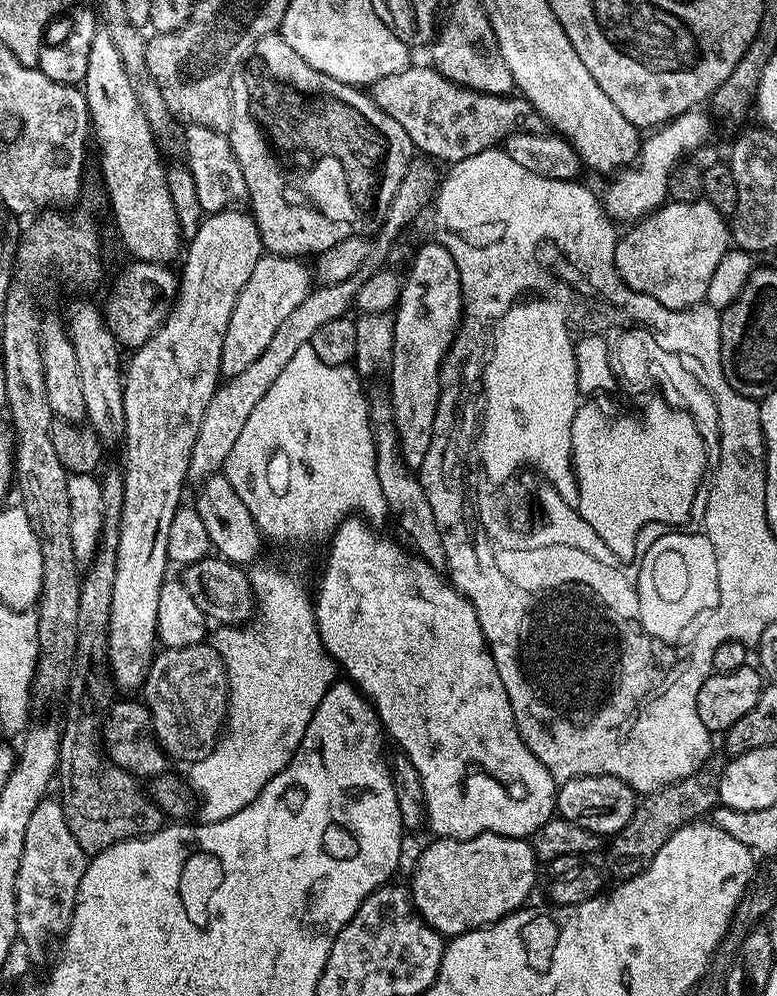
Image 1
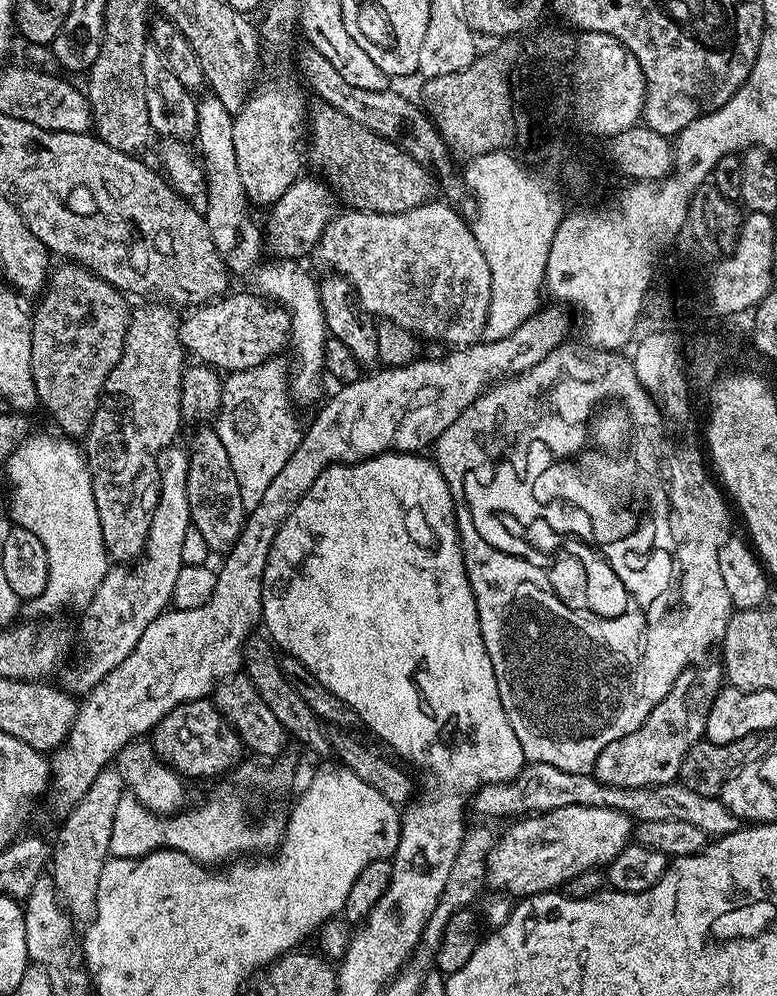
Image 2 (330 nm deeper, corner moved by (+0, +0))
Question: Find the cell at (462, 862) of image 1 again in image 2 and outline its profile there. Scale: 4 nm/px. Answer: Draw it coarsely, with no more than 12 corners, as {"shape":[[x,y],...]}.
{"shape":[[562,806],[517,819],[486,880],[512,898],[559,889],[633,839],[631,816]]}

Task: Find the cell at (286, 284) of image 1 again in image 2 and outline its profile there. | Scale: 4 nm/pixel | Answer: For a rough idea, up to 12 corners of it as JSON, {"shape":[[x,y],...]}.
{"shape":[[451,203],[320,236],[373,317],[481,343],[490,266]]}

